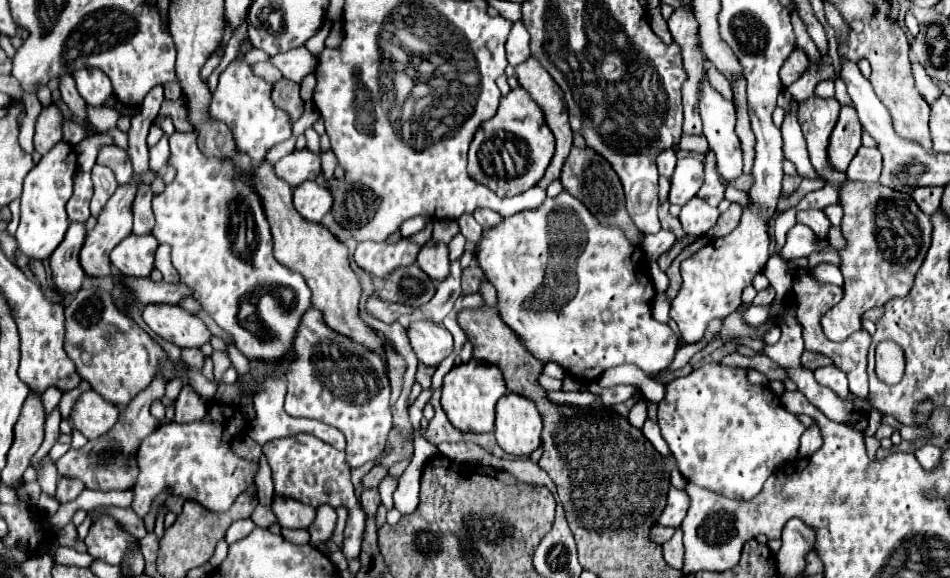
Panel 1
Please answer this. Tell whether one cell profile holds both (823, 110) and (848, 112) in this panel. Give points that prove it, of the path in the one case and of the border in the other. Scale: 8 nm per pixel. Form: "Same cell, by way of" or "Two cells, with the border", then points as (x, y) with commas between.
Two cells, with the border (841, 105), (838, 121), (834, 126), (834, 130), (832, 130), (832, 134), (830, 134), (827, 153), (830, 166), (837, 173), (845, 173)

